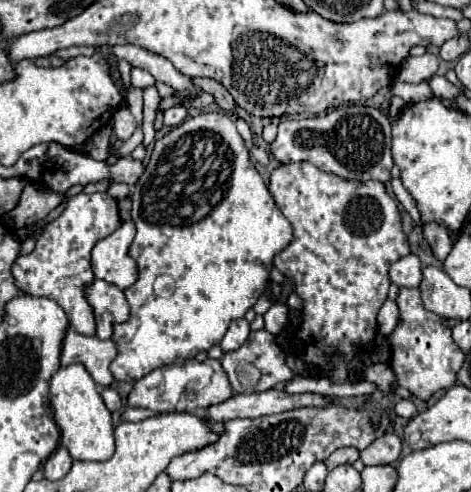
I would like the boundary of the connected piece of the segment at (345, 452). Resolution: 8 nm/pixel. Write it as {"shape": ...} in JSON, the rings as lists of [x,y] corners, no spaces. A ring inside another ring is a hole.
{"shape":[[[339,448],[325,460],[325,466],[333,470],[339,464],[353,464],[357,458],[359,458],[359,452],[355,448]]]}

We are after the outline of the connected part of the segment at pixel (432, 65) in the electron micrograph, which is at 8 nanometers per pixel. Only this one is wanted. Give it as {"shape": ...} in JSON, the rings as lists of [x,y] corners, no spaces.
{"shape":[[[429,52],[423,56],[407,56],[397,70],[397,80],[411,84],[429,80],[437,72],[437,66],[439,66],[439,58]]]}

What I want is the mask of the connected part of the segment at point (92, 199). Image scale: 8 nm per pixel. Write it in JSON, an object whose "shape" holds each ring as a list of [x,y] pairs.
{"shape":[[[107,192],[77,194],[69,198],[63,214],[51,222],[39,236],[35,250],[29,256],[17,256],[11,266],[15,286],[31,296],[45,296],[55,300],[69,318],[69,328],[83,336],[95,334],[93,310],[83,296],[83,284],[93,280],[91,248],[115,232],[121,224],[117,202]]]}

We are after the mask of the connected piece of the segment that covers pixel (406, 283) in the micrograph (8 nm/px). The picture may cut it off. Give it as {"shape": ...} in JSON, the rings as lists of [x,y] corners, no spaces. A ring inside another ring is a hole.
{"shape":[[[409,254],[389,268],[389,278],[399,288],[417,288],[421,282],[421,262],[415,254]]]}

